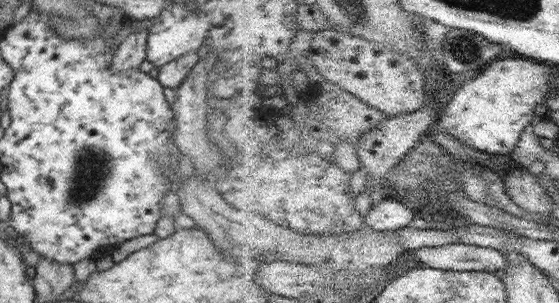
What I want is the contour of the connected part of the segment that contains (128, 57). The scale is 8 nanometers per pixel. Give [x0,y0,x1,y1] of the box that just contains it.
[112,28,148,71]

